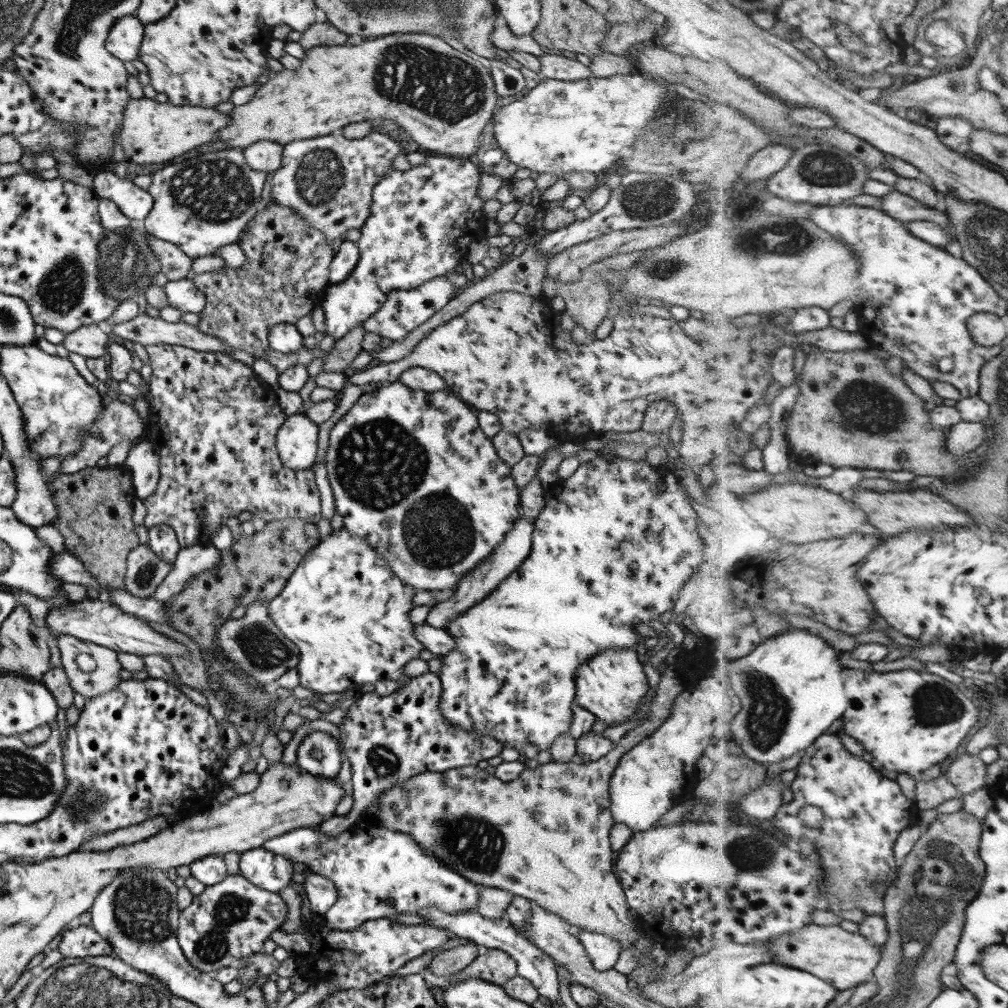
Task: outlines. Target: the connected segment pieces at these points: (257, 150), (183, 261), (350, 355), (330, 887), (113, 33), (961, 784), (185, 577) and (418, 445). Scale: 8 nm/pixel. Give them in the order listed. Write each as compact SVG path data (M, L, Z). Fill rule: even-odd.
M260 141L243 149L246 164L269 173L278 170L283 157L283 146L274 141Z
M154 235L147 236L147 243L160 263L161 273L168 280L186 279L186 275L192 270L194 259L186 255L178 245Z
M363 323L346 333L342 340L338 340L331 348L331 351L325 355L323 371L324 372L344 372L361 352L361 342L366 334L363 329Z
M307 874L303 882L303 888L305 888L311 912L318 916L324 916L325 912L338 898L334 881L322 874Z
M135 16L120 18L110 27L106 40L106 51L120 60L139 60L140 46L144 36L144 25Z
M964 753L951 763L946 776L966 794L985 788L988 765L980 755Z
M212 544L181 548L173 562L171 572L166 575L161 586L150 598L167 602L172 596L178 596L197 574L215 569L220 559L221 551Z
M399 380L384 383L370 393L363 392L352 408L343 415L330 431L328 451L326 454L328 481L334 495L335 510L342 516L344 529L358 538L363 538L387 562L396 578L416 590L438 592L452 590L458 586L462 577L469 573L486 557L490 557L514 524L522 517L521 492L516 487L511 474L511 466L506 465L497 455L492 439L486 437L478 426L477 411L450 390L429 393L425 390L412 390Z

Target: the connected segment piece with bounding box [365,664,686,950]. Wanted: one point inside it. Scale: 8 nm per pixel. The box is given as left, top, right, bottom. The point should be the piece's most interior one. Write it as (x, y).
(545, 835)

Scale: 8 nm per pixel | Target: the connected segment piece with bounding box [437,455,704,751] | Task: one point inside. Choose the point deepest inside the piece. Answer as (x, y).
(614, 550)

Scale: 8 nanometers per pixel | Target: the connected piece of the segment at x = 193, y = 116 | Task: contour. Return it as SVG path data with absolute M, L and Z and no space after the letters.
M130 99L121 128L125 158L138 165L170 161L197 147L213 142L218 130L230 124L230 117L212 108L160 104L156 99Z

